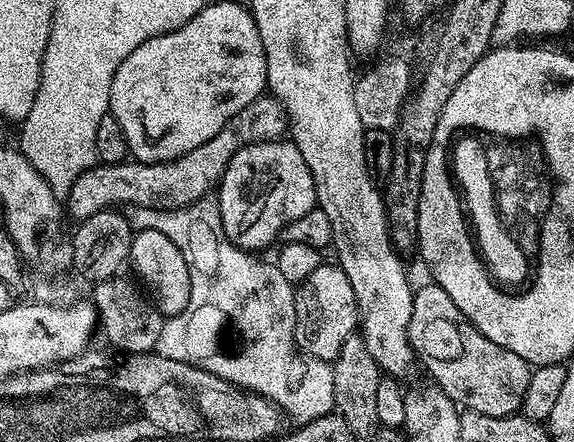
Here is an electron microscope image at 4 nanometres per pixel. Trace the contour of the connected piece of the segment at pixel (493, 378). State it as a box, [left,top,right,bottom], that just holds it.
[407,283,532,416]

